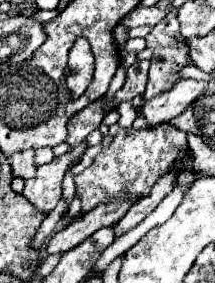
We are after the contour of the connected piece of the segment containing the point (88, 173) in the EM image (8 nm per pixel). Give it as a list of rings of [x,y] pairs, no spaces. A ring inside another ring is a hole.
[[[167,123],[159,125],[157,129],[119,129],[111,145],[105,147],[93,159],[93,163],[75,177],[77,195],[81,197],[81,205],[83,205],[81,211],[87,213],[99,203],[107,203],[109,199],[115,199],[115,197],[141,199],[149,195],[157,179],[165,175],[169,167],[175,163],[177,153],[181,149],[187,149],[185,143],[187,143],[185,133]]]

